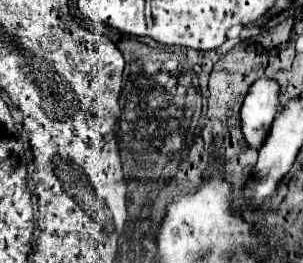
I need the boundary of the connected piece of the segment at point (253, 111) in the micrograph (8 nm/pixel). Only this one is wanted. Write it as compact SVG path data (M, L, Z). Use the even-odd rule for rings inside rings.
M257 78L243 102L241 108L241 128L247 144L253 150L259 150L267 130L273 124L273 118L279 112L279 84L273 78Z

